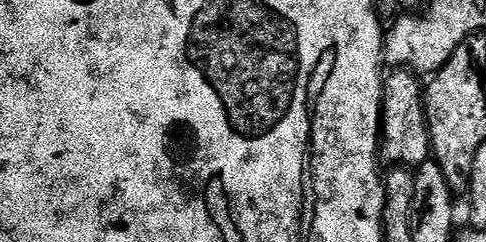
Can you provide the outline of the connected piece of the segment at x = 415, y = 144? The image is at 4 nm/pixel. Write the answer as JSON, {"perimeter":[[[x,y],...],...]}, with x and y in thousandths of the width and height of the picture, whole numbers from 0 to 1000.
{"perimeter":[[[809,285],[790,314],[784,380],[784,583],[780,657],[802,694],[840,690],[856,698],[885,669],[891,603],[874,496],[874,384],[870,343],[840,285]]]}

